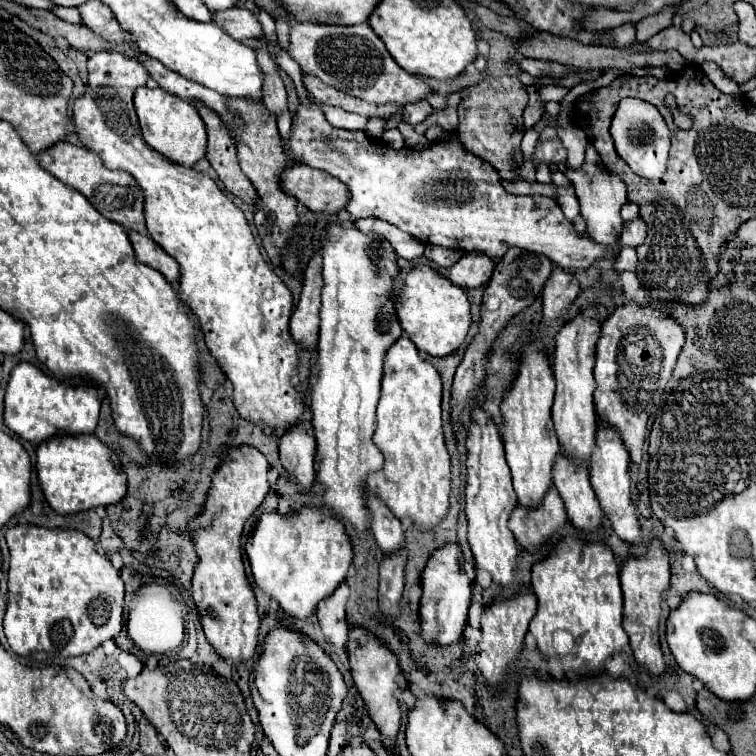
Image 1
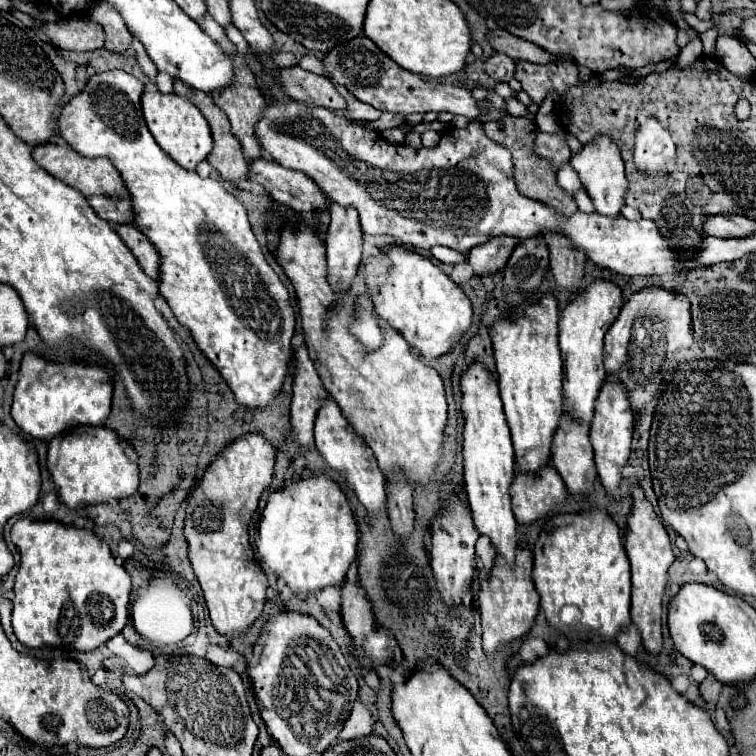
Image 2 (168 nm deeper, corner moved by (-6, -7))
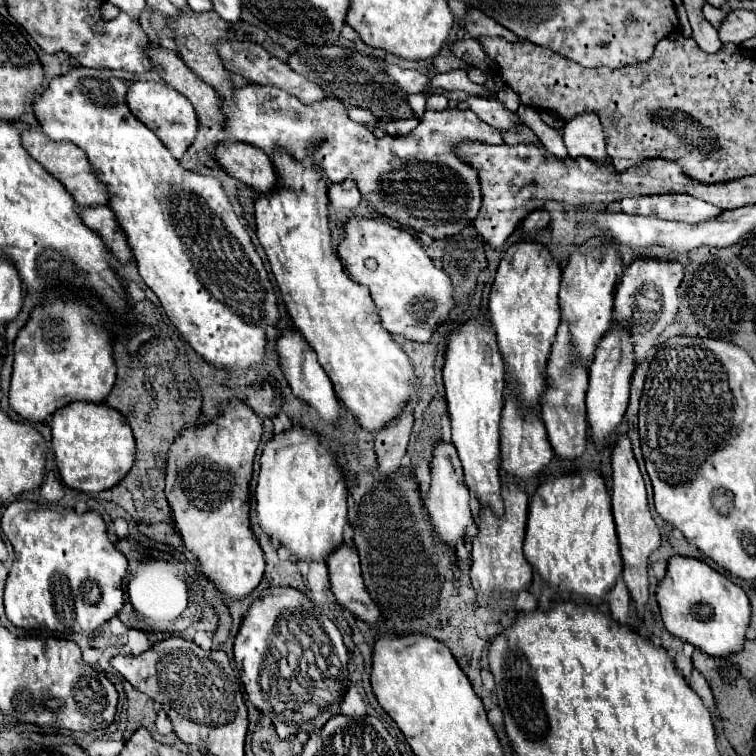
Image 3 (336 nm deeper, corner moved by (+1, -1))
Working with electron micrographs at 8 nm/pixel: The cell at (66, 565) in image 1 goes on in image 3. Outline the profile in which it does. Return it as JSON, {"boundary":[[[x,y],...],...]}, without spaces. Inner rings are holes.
{"boundary":[[[13,501],[1,517],[1,529],[15,549],[15,561],[11,565],[5,585],[5,613],[15,627],[27,631],[47,629],[51,633],[57,633],[59,637],[69,637],[71,633],[89,635],[121,611],[127,559],[107,539],[105,521],[99,513],[59,513],[31,501]]]}

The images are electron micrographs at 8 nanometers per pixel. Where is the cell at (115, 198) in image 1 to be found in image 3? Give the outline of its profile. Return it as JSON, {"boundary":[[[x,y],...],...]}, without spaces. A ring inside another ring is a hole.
{"boundary":[[[23,131],[21,133],[21,143],[25,147],[25,151],[35,159],[39,161],[55,179],[59,179],[65,189],[75,197],[77,205],[79,207],[93,207],[93,205],[107,205],[109,203],[109,193],[105,189],[105,185],[97,179],[97,175],[93,173],[89,161],[87,161],[87,155],[83,149],[79,149],[77,145],[73,143],[57,143],[57,141],[51,141],[47,135],[43,135],[41,131]]]}

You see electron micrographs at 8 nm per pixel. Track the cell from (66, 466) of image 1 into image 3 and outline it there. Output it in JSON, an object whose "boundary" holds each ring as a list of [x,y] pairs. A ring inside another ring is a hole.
{"boundary":[[[71,403],[59,409],[51,423],[51,443],[55,453],[55,465],[61,481],[83,493],[99,493],[111,489],[123,481],[133,467],[135,439],[125,417],[107,407],[93,403]]]}

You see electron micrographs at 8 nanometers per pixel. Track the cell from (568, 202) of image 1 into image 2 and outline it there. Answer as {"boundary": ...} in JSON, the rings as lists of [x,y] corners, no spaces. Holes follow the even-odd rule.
{"boundary":[[[570,163],[560,165],[560,169],[558,169],[558,183],[560,183],[560,187],[566,189],[570,195],[576,193],[576,189],[582,185],[580,179],[578,179],[578,175],[576,175],[576,171],[574,171],[574,167],[572,167]]]}

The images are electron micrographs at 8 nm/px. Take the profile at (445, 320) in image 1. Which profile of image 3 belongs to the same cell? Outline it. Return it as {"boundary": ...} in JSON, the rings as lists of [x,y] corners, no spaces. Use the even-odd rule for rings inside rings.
{"boundary":[[[369,217],[347,221],[345,239],[339,243],[339,259],[353,281],[369,287],[381,323],[393,335],[429,343],[435,327],[455,307],[455,293],[449,275],[433,265],[411,233],[389,225],[389,221]]]}

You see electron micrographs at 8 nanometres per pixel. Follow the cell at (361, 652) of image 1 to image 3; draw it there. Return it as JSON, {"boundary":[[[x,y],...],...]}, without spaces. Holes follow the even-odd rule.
{"boundary":[[[341,545],[335,551],[335,555],[327,559],[327,567],[329,567],[331,591],[337,603],[351,615],[365,621],[367,625],[377,625],[381,613],[363,585],[357,551],[353,547]]]}

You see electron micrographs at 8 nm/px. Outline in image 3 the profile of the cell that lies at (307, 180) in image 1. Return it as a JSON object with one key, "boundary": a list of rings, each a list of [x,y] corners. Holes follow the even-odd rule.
{"boundary":[[[223,139],[215,147],[215,159],[231,177],[251,185],[259,193],[269,193],[279,183],[271,157],[247,143],[231,143]]]}

